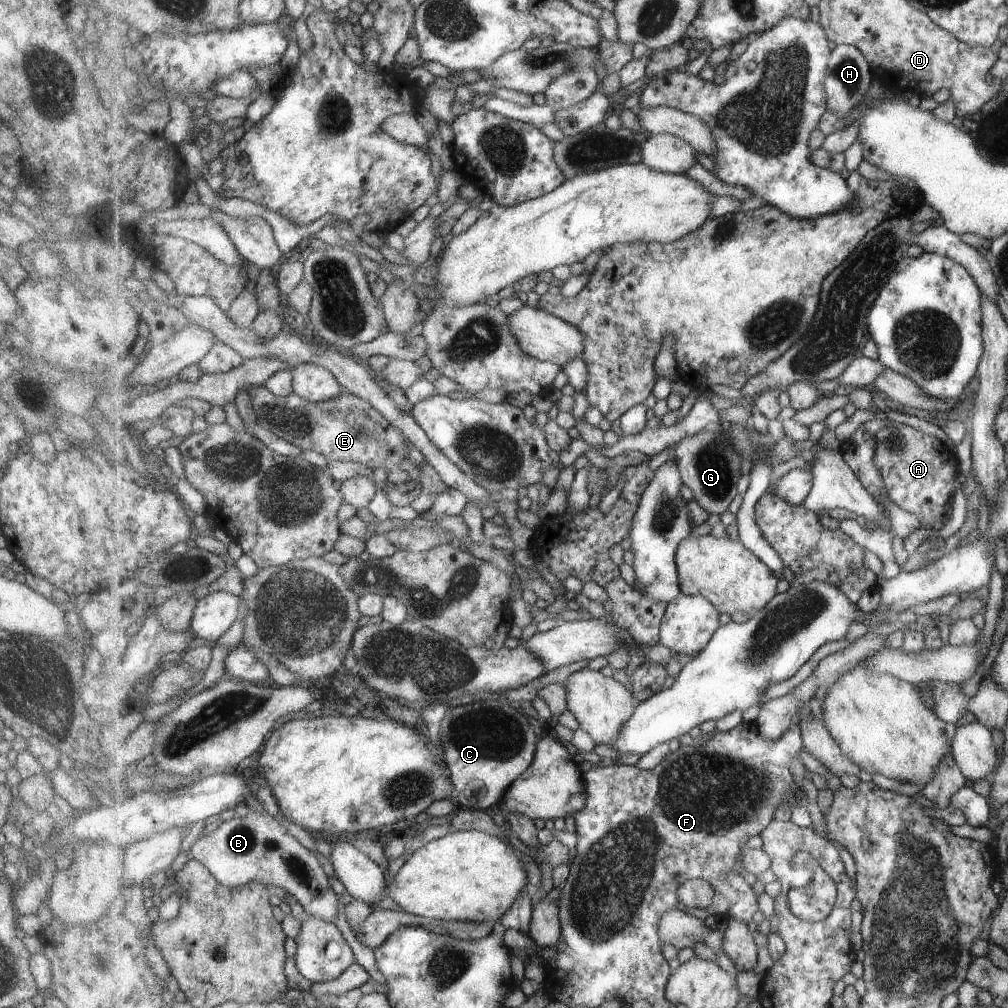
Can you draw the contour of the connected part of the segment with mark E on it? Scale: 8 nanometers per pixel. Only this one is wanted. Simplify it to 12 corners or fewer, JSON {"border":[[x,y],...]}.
{"border":[[247,384],[259,426],[331,462],[410,480],[404,434],[359,395]]}

